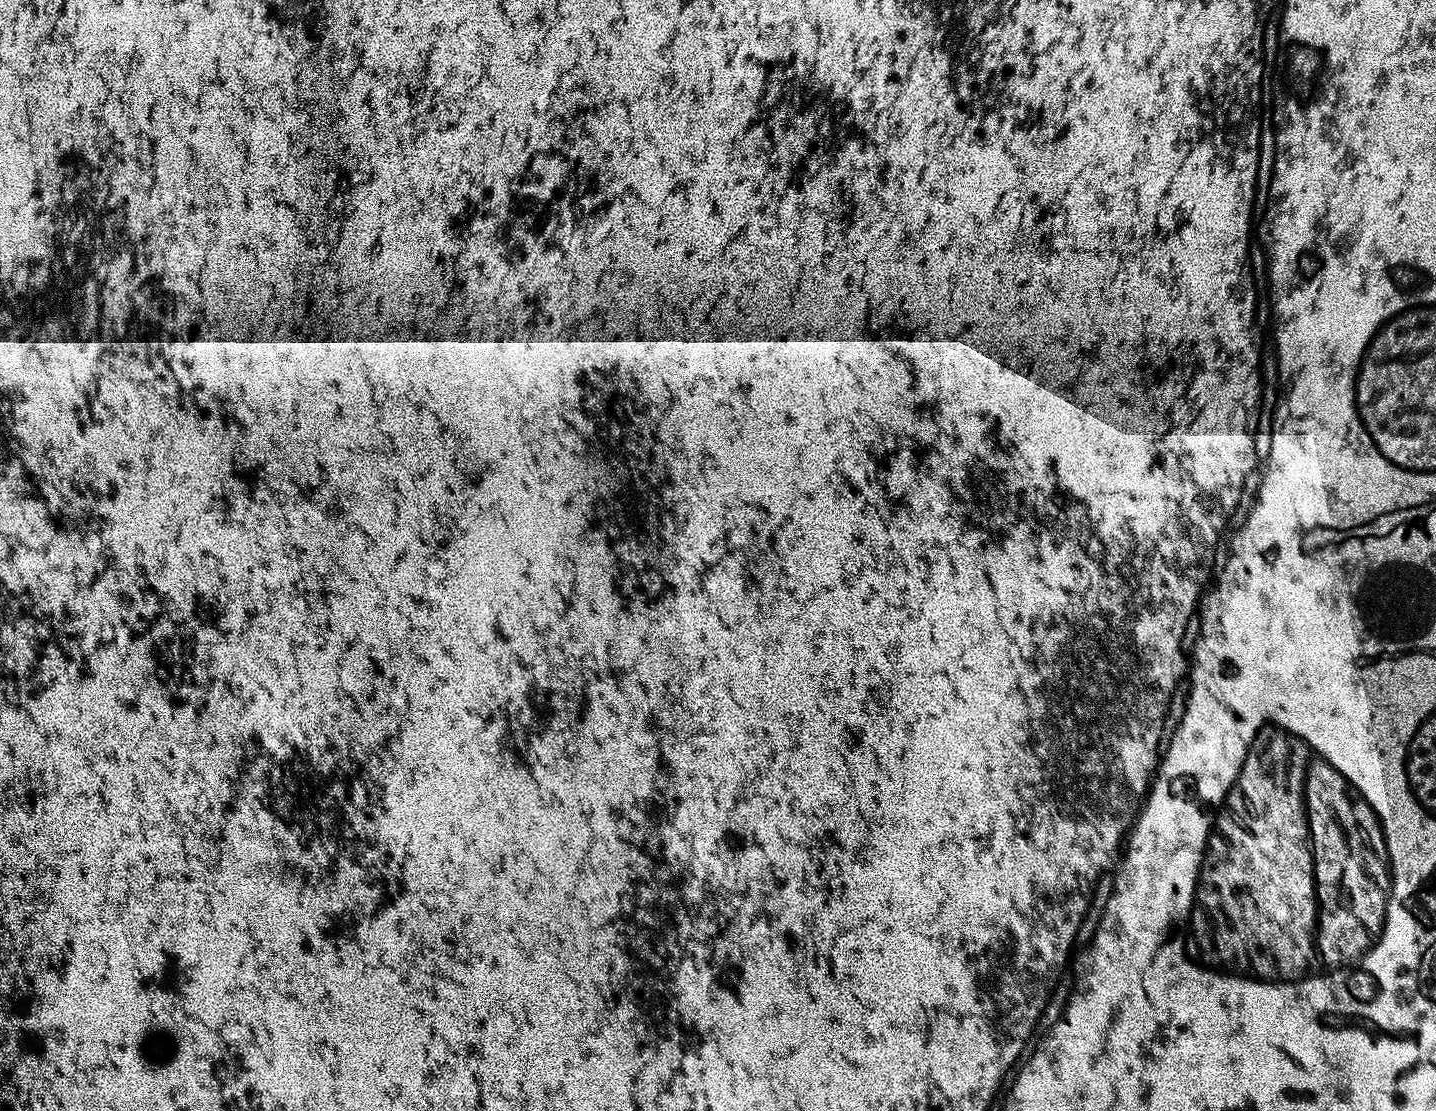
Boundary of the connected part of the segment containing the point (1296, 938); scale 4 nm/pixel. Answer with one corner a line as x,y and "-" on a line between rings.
1265,726
1253,738
1242,762
1242,770
1232,784
1228,812
1224,812
1223,818
1220,818
1220,828
1224,828
1224,836
1228,836
1228,852
1224,852
1224,856
1216,860
1216,872
1204,872
1204,884
1200,884
1200,912
1196,912
1196,936
1200,936
1200,948
1204,948
1204,956
1208,956
1208,960
1220,960
1220,964
1236,964
1236,968
1248,968
1248,972
1260,972
1260,976
1296,976
1300,968
1305,968
1304,960
1308,960
1308,952
1312,952
1310,938
1312,931
1316,929
1318,915
1312,842
1308,838
1308,812
1304,808
1304,779
1309,759
1310,749
1304,740
1284,728

